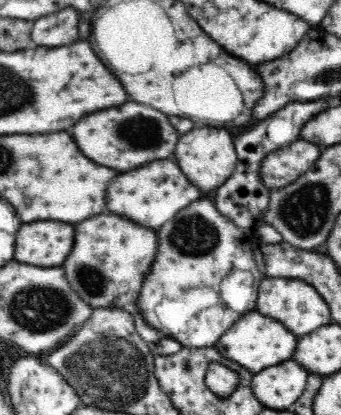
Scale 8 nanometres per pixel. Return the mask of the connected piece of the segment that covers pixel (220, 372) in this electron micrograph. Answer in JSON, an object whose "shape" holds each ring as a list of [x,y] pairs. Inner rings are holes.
{"shape":[[[212,361],[207,368],[206,387],[220,398],[228,398],[230,394],[243,390],[244,377],[236,367],[226,366],[224,363]]]}

